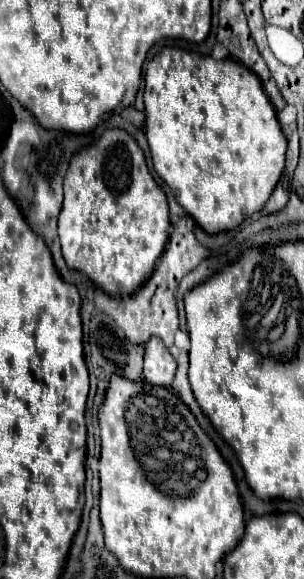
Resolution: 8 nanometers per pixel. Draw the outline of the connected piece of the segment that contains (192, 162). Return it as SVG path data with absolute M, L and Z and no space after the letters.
M164 47L160 49L148 63L146 73L144 73L144 107L146 107L146 121L144 121L144 129L146 129L146 137L148 137L148 145L150 145L150 153L152 153L152 163L154 169L158 173L158 177L166 183L166 187L174 193L176 201L186 209L186 213L190 213L194 217L194 221L206 231L206 233L222 233L222 231L230 231L234 227L238 227L246 217L250 217L252 213L260 211L264 207L264 201L268 201L272 189L276 187L282 171L284 171L284 153L286 153L286 137L280 129L278 123L278 115L272 109L272 103L268 101L266 93L262 91L262 83L260 79L246 69L244 65L240 65L238 61L232 61L230 57L216 61L210 55L200 55L200 53L192 53L192 51L182 51L176 47Z

